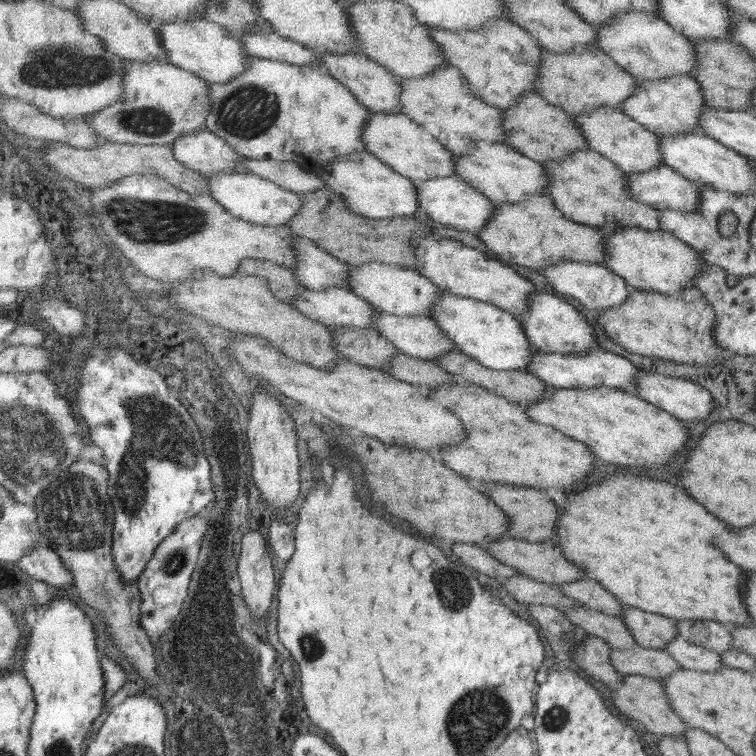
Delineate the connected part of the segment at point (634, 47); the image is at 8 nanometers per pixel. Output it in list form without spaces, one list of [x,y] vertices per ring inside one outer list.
[[[632,10],[598,26],[597,47],[610,54],[638,80],[659,80],[673,75],[691,75],[696,68],[696,52],[690,39],[651,12]]]

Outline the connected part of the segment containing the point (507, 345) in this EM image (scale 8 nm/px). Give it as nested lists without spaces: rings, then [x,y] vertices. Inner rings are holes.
[[[443,292],[435,303],[431,318],[438,322],[445,336],[457,344],[457,351],[476,358],[487,368],[527,371],[536,351],[538,354],[537,348],[527,338],[521,318],[491,303]]]

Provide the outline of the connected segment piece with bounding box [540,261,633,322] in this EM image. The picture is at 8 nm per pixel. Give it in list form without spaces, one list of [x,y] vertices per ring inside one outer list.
[[[562,262],[561,264],[552,264],[549,268],[543,268],[540,273],[551,285],[553,291],[563,296],[570,296],[579,301],[587,310],[593,310],[593,322],[598,322],[599,313],[613,309],[613,307],[621,307],[627,303],[627,298],[631,295],[631,288],[625,279],[619,274],[613,274],[614,270],[603,264],[593,264],[587,262]]]

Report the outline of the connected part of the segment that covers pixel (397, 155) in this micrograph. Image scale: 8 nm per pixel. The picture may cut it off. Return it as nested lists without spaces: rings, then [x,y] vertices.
[[[401,112],[370,113],[370,120],[364,128],[364,144],[365,150],[376,154],[399,174],[407,175],[416,182],[458,176],[457,154],[409,115]]]

